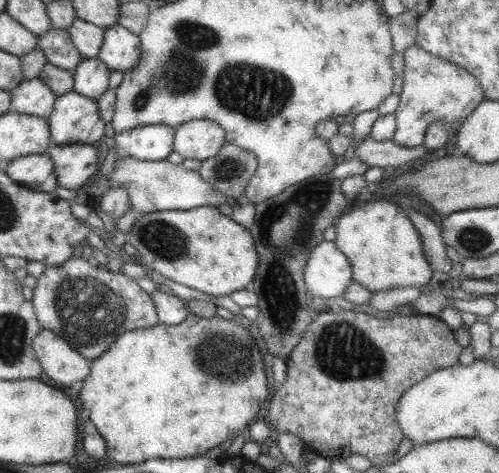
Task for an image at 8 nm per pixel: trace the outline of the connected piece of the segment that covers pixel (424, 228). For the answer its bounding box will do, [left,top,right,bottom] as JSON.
[409,210,451,273]

